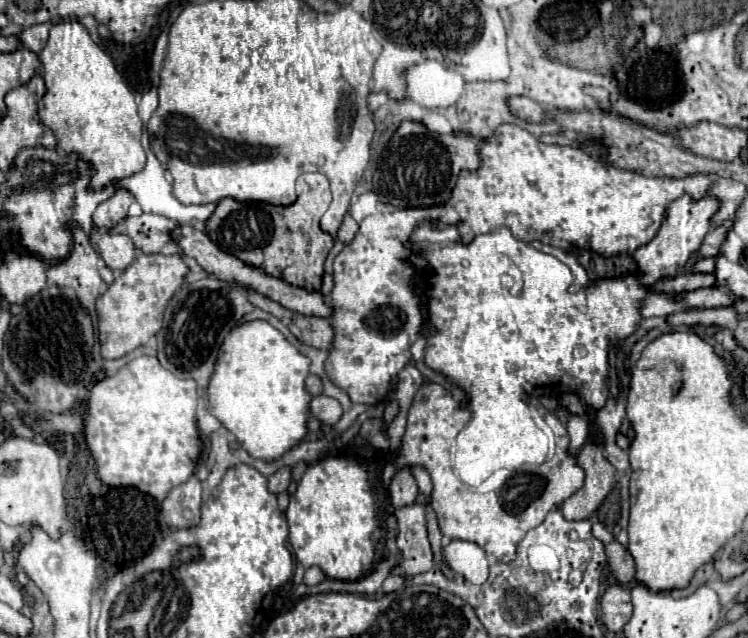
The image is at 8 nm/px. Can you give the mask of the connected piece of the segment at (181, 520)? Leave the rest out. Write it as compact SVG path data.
M196 476L186 484L172 488L168 498L162 502L162 516L170 528L190 528L200 522L202 486Z

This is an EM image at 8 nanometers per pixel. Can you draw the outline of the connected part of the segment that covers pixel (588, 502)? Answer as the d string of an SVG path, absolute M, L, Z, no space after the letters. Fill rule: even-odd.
M584 444L584 448L576 456L578 466L584 470L586 480L584 486L562 502L560 512L566 520L586 520L590 518L598 506L604 502L608 492L616 482L614 466L604 458L602 448L598 444Z

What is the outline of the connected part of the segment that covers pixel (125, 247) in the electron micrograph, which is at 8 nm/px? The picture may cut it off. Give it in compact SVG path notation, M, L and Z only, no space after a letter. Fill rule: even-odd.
M92 228L90 230L90 244L104 258L106 266L114 272L122 272L124 268L128 268L128 264L134 262L136 248L128 236L100 234L98 228Z

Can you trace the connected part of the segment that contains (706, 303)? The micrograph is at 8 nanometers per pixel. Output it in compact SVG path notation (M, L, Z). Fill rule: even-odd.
M712 286L712 288L698 288L692 292L686 292L682 296L682 302L688 308L720 308L720 306L732 306L732 294Z

